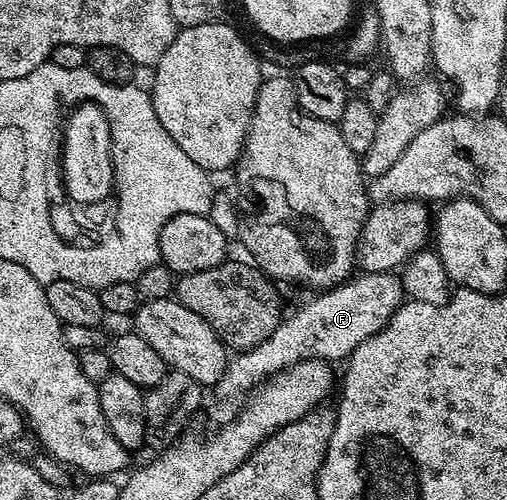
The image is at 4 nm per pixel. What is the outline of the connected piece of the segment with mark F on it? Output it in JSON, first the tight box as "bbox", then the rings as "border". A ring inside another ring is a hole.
{"bbox":[217,272,405,401],"border":[[[395,272],[355,274],[335,288],[328,288],[312,296],[315,297],[308,304],[301,305],[292,316],[290,313],[286,318],[280,320],[277,330],[273,330],[273,334],[269,334],[269,338],[265,338],[265,342],[240,351],[228,359],[227,369],[224,370],[223,377],[220,378],[217,385],[217,391],[219,391],[221,399],[240,399],[239,401],[242,401],[244,397],[254,392],[267,377],[276,376],[279,372],[284,372],[286,368],[302,360],[346,361],[351,352],[357,350],[357,346],[361,346],[361,342],[365,342],[365,338],[376,336],[386,326],[389,318],[393,316],[396,310],[399,309],[399,305],[404,303],[405,300],[403,281]]]}

